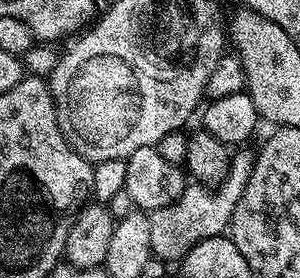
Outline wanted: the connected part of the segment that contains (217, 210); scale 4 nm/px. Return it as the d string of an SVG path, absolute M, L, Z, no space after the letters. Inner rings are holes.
M249 149L238 150L241 152L232 156L227 177L216 189L209 185L186 186L174 203L158 211L148 212L151 221L151 249L156 258L180 261L192 247L199 245L204 239L216 239L228 232L235 205L239 205L239 197L243 197L243 189L247 189L247 181L253 168L254 152L245 150Z

